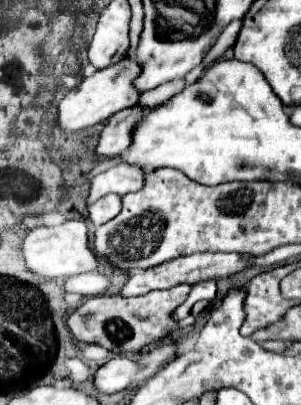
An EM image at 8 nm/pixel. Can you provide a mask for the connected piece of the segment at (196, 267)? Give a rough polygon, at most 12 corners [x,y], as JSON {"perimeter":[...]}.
{"perimeter":[[201,252],[131,274],[123,296],[225,278],[251,256]]}

